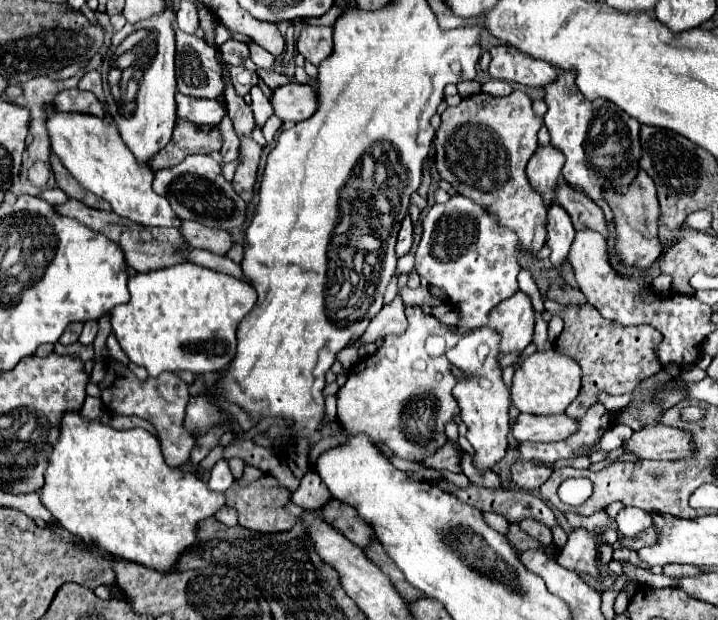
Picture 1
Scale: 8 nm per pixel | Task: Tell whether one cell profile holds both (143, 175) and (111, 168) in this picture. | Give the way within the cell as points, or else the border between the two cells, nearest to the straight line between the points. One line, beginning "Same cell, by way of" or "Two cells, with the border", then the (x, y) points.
Same cell, by way of (110, 172)

